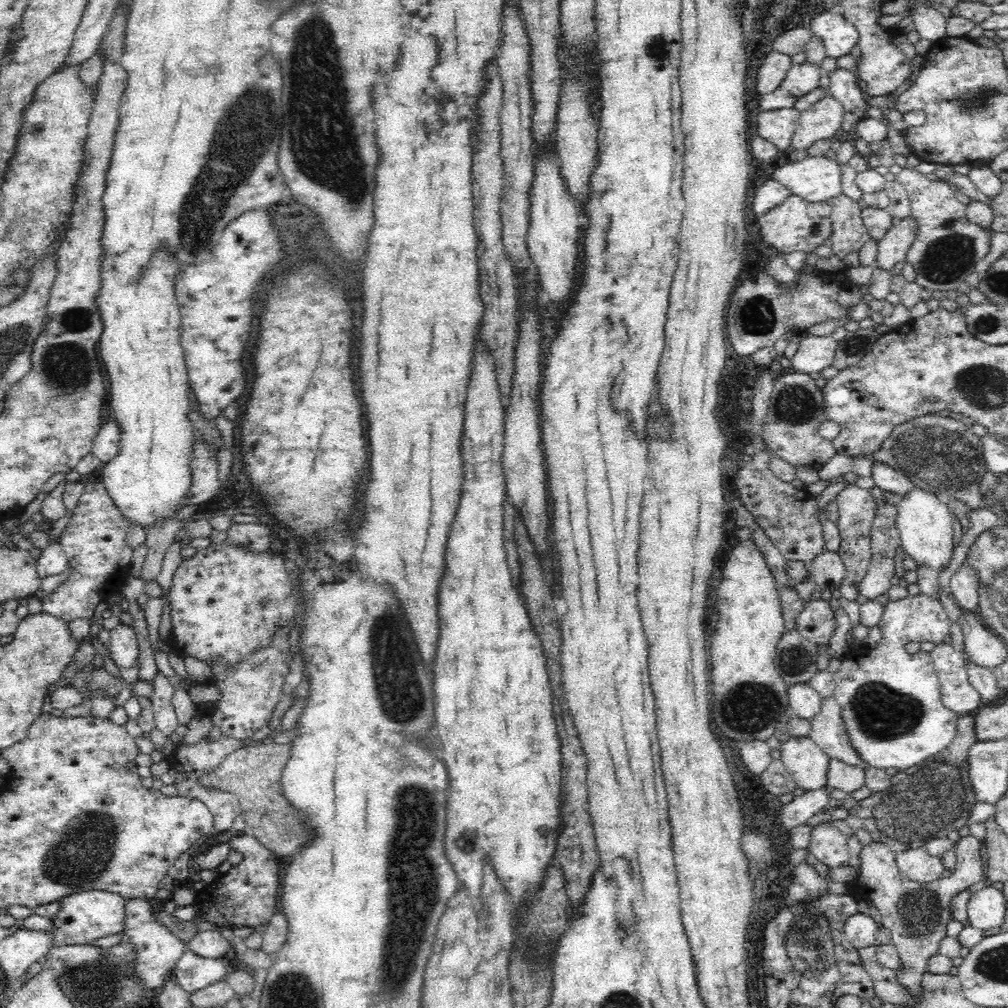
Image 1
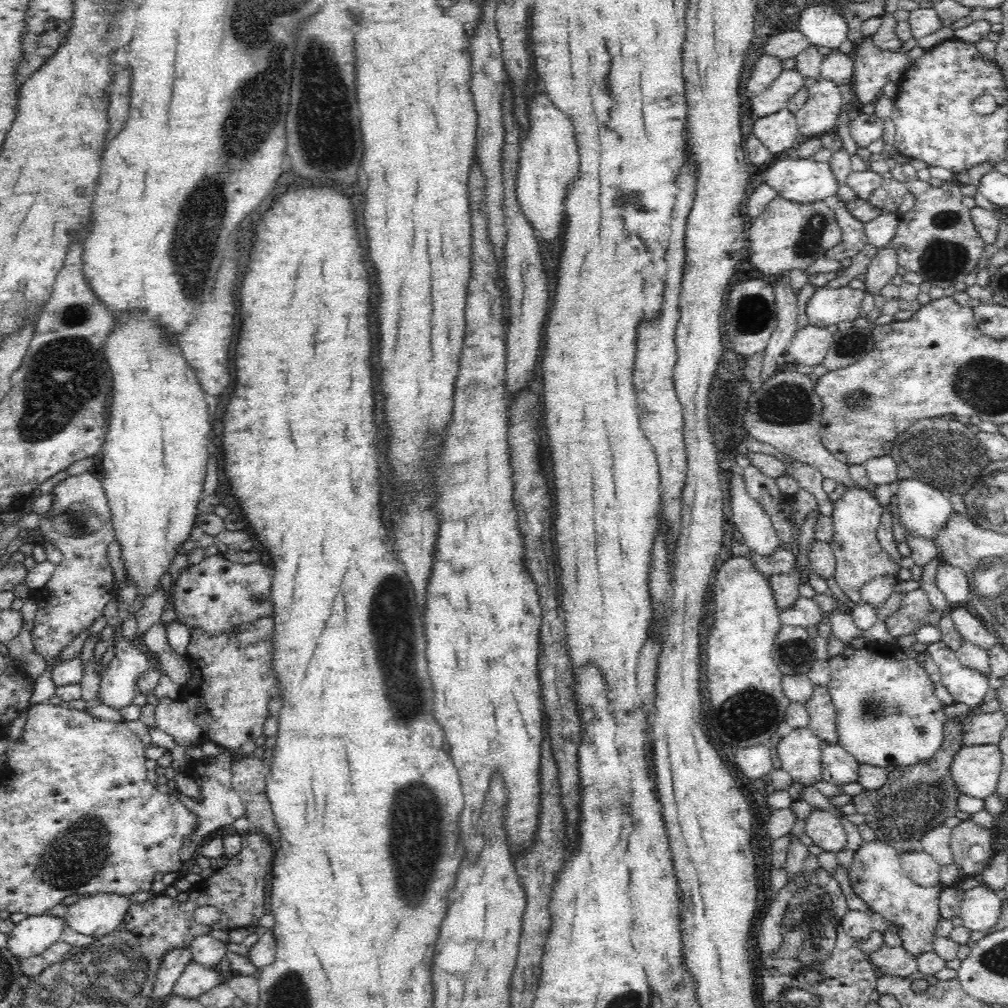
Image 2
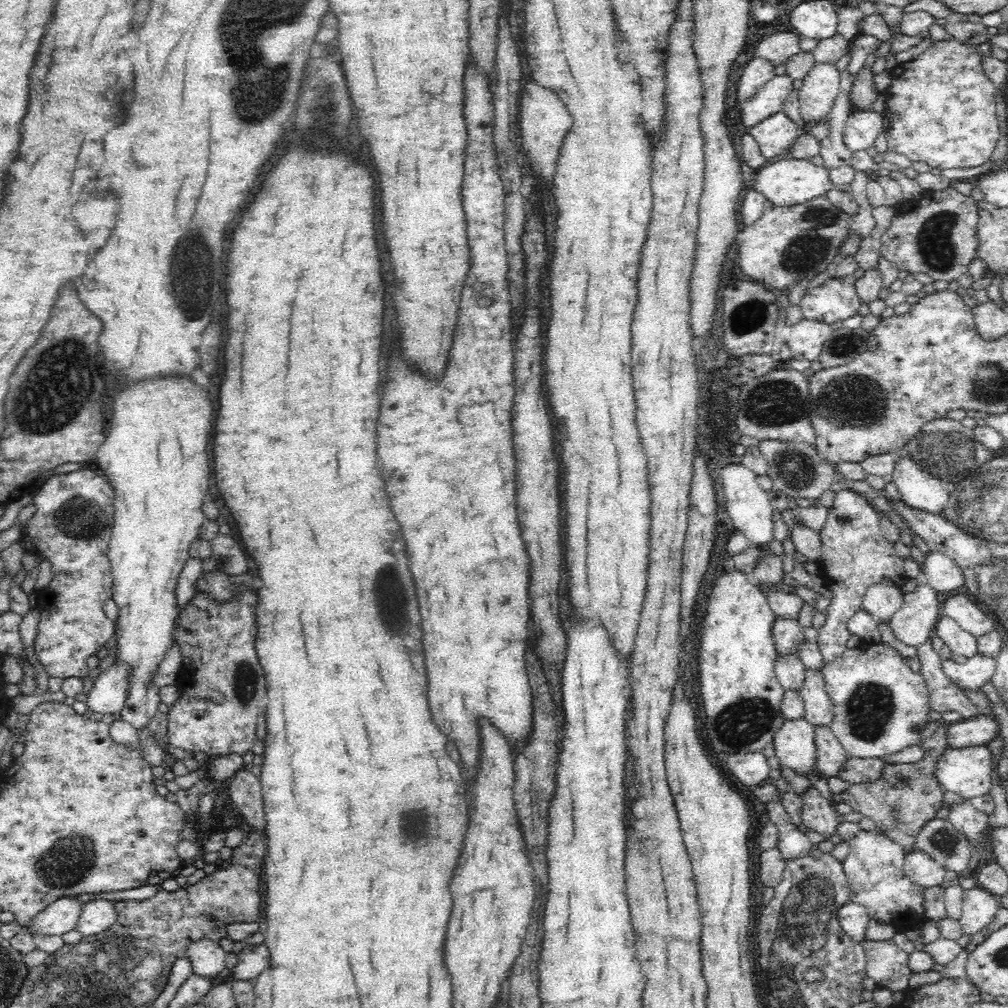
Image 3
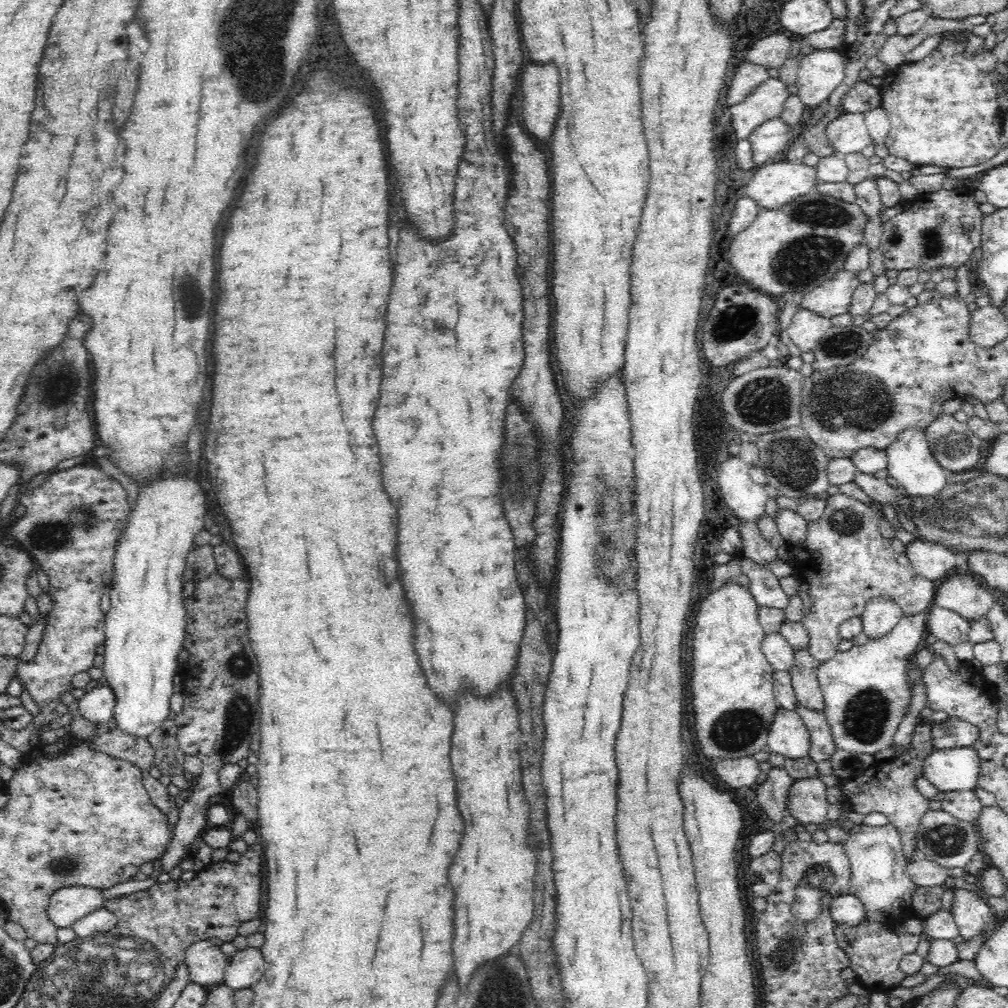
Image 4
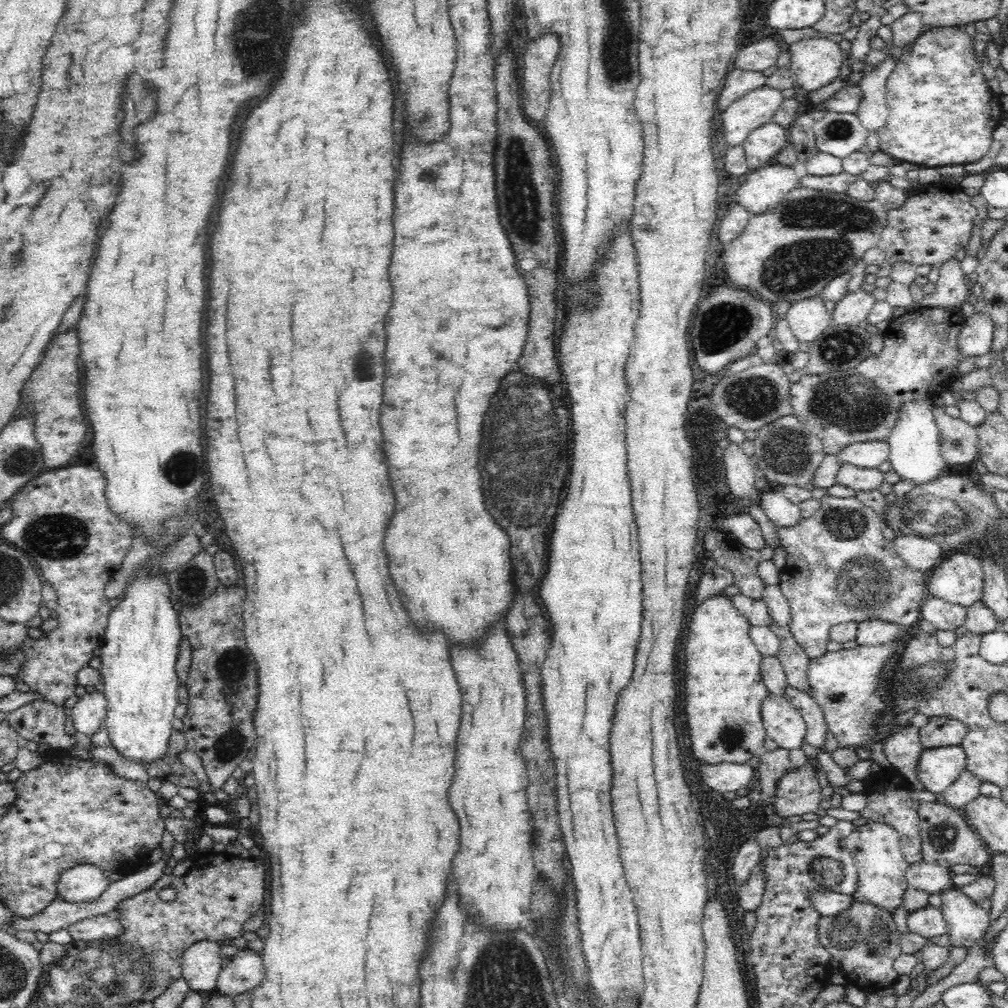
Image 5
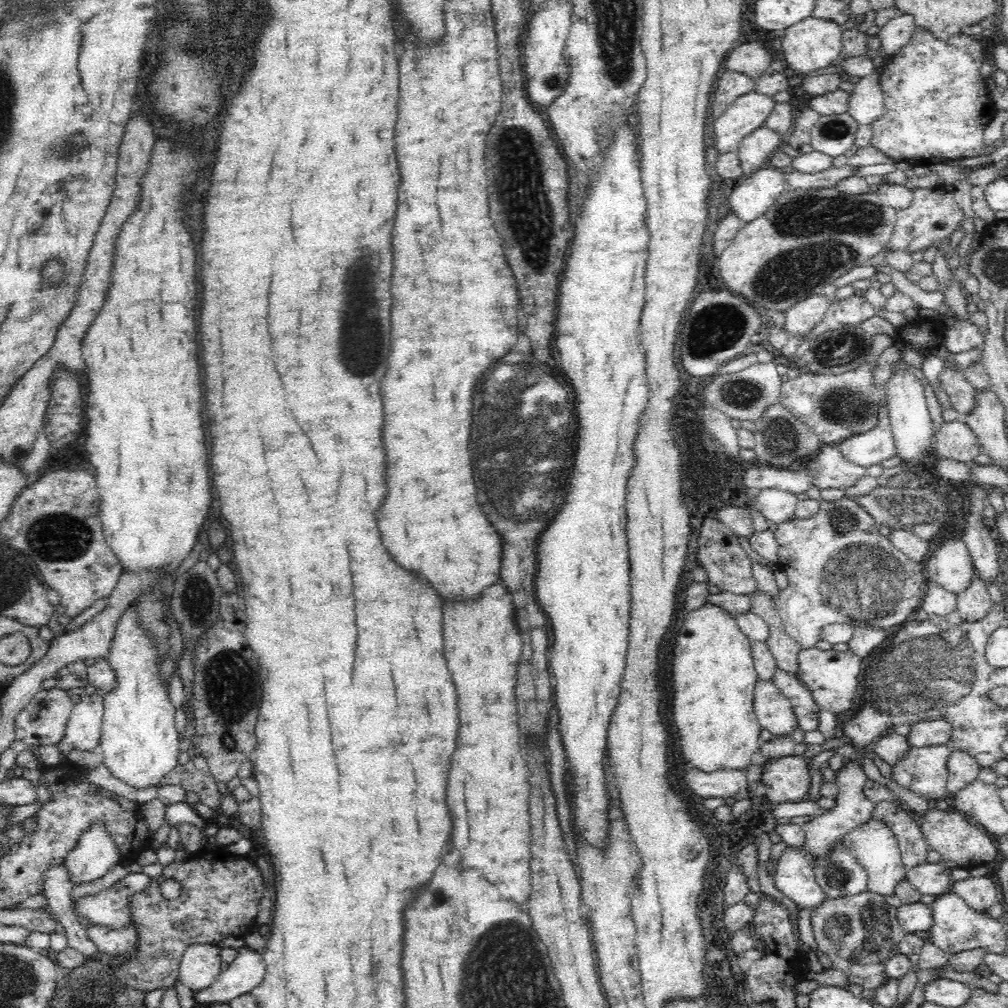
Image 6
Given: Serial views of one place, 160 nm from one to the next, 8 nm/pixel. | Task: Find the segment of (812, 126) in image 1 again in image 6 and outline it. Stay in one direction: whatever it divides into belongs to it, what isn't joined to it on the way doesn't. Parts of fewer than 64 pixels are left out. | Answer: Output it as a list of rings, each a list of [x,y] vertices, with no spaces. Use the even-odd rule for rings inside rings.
[[[810,16],[789,26],[781,37],[784,57],[789,68],[801,74],[808,74],[830,64],[840,56],[843,47],[842,28],[832,21]]]

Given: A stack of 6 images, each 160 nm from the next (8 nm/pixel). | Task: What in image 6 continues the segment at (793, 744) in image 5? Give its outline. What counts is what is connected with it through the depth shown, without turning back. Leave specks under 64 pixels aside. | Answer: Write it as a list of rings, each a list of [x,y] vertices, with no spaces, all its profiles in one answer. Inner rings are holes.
[[[758,679],[753,709],[761,727],[769,730],[773,736],[788,736],[799,726],[791,702],[772,682]]]

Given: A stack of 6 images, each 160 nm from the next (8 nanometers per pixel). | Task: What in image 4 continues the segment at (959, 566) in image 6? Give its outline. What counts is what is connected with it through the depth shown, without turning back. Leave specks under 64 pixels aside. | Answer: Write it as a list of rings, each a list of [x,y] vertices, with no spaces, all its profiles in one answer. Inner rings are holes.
[[[966,570],[939,582],[935,594],[935,605],[960,614],[970,624],[982,616],[986,617],[995,602],[984,582],[980,578],[973,578],[973,574]]]

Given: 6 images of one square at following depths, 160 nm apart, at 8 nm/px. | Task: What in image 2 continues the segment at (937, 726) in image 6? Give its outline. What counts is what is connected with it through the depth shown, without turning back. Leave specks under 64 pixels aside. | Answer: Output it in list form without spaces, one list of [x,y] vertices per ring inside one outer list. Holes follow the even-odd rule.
[[[1000,710],[965,715],[961,718],[963,746],[998,745],[1006,725],[1006,715]]]

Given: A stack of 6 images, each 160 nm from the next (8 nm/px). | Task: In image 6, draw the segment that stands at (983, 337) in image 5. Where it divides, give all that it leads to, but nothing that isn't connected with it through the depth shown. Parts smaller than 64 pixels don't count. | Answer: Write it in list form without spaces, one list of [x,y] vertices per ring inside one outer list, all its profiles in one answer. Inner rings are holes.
[[[957,320],[956,324],[945,330],[944,347],[954,354],[968,352],[973,348],[983,350],[986,339],[974,323],[966,320]]]

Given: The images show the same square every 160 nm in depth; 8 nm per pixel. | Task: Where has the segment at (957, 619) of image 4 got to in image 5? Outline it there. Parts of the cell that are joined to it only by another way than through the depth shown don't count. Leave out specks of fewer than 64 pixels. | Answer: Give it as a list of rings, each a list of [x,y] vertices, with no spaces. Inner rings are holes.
[[[928,592],[921,608],[921,619],[931,622],[936,629],[954,631],[963,624],[965,618],[964,606],[941,601],[940,598],[934,598],[933,594]]]

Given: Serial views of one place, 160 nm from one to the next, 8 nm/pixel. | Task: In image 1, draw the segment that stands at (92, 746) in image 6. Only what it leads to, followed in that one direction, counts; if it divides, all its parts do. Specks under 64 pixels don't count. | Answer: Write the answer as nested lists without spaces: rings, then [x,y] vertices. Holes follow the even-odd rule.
[[[117,625],[109,630],[109,654],[120,670],[130,669],[138,660],[138,640],[132,627]]]

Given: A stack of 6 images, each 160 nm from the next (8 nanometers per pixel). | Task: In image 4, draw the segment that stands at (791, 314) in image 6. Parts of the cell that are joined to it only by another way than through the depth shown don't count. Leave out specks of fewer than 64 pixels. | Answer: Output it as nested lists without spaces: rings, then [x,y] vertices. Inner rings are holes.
[[[800,308],[795,312],[794,318],[787,328],[787,333],[792,343],[803,352],[816,350],[817,343],[820,342],[824,333],[831,327],[829,318]]]

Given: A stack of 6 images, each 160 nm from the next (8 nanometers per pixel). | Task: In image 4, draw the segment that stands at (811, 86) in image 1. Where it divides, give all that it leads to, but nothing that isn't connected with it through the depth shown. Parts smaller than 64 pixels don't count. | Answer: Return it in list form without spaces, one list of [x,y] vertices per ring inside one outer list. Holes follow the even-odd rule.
[[[769,78],[743,102],[730,107],[736,138],[747,140],[760,124],[779,118],[789,96],[787,84]]]

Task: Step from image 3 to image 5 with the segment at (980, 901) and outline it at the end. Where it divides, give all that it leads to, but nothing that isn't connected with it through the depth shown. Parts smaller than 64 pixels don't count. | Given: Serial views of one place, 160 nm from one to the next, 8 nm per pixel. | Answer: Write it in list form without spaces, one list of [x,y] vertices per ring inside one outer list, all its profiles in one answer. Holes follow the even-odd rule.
[[[959,888],[942,891],[940,896],[939,909],[947,924],[950,944],[969,949],[991,926],[990,913],[981,904],[972,902]]]

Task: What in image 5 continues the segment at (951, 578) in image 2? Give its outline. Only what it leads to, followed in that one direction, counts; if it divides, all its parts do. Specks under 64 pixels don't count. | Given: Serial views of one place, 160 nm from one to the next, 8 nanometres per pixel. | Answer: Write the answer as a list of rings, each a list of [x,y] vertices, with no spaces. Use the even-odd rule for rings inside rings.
[[[897,536],[892,541],[897,554],[914,570],[930,574],[946,554],[933,540],[914,536]]]

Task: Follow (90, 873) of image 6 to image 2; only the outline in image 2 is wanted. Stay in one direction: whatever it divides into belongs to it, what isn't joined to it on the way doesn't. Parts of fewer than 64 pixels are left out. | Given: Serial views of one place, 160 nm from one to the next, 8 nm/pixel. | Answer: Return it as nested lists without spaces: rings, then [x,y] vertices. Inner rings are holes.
[[[43,914],[24,918],[6,934],[8,952],[20,962],[26,957],[41,955],[51,944],[60,941],[66,926],[68,923],[62,916]]]

